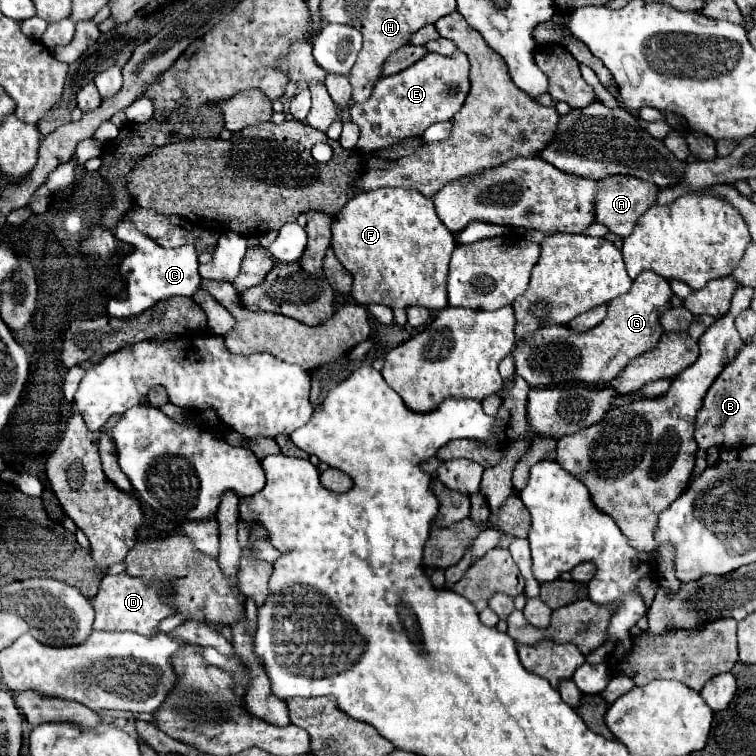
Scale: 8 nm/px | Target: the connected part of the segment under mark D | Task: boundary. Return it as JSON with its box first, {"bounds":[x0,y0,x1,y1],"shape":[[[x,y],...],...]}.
{"bounds":[92,572,174,636],"shape":[[[126,572],[122,574],[106,574],[102,578],[100,590],[94,596],[92,604],[96,610],[96,620],[94,620],[94,630],[108,630],[108,632],[138,632],[142,636],[154,636],[158,634],[158,624],[168,618],[174,616],[174,604],[168,602],[168,598],[164,594],[160,594],[166,588],[166,584],[146,584],[142,578],[130,576]]]}

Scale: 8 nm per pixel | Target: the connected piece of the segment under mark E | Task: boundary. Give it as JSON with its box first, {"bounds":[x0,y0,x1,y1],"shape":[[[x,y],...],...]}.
{"bounds":[350,52,470,154],"shape":[[[430,52],[414,66],[392,76],[382,76],[376,82],[370,100],[366,100],[366,104],[352,104],[350,108],[352,122],[360,128],[358,150],[364,154],[378,152],[404,138],[420,138],[424,130],[436,122],[452,120],[470,90],[468,70],[470,64],[464,52],[456,52],[454,56]]]}

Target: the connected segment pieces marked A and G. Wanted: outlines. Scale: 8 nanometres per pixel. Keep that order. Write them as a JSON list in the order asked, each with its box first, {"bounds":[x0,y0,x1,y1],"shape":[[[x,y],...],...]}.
[{"bounds":[596,176,658,238],"shape":[[[610,176],[606,180],[600,180],[600,190],[596,196],[596,222],[608,226],[616,236],[626,238],[632,234],[638,218],[656,204],[656,194],[658,186],[632,176]]]},{"bounds":[512,270,670,388],"shape":[[[644,270],[634,280],[630,292],[608,304],[608,316],[596,328],[574,334],[566,326],[546,326],[526,338],[522,346],[516,346],[512,352],[516,360],[516,374],[522,376],[532,388],[556,388],[574,380],[598,386],[610,384],[632,358],[650,352],[658,344],[664,334],[660,316],[668,310],[670,298],[670,282],[656,272]]]}]

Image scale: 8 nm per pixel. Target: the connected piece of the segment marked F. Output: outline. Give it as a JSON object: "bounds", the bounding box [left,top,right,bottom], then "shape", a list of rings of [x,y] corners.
{"bounds":[332,188,454,308],"shape":[[[378,188],[356,194],[332,222],[332,248],[354,278],[350,296],[362,306],[446,308],[446,278],[454,246],[454,234],[438,218],[432,198],[410,188]]]}

